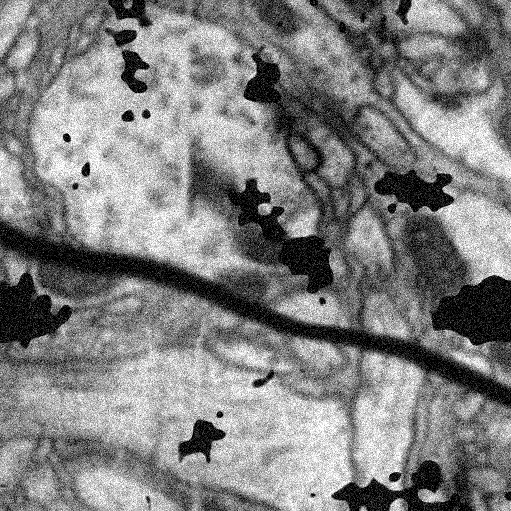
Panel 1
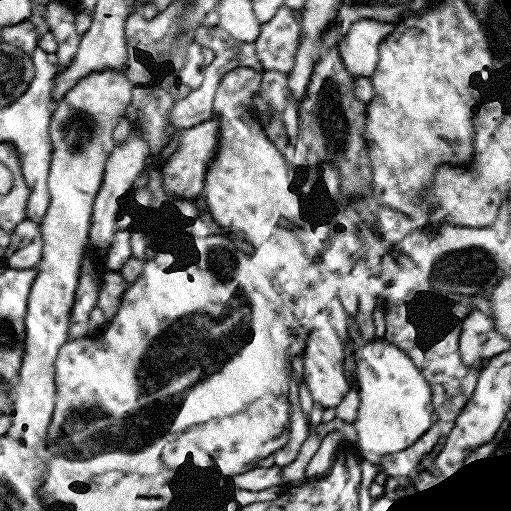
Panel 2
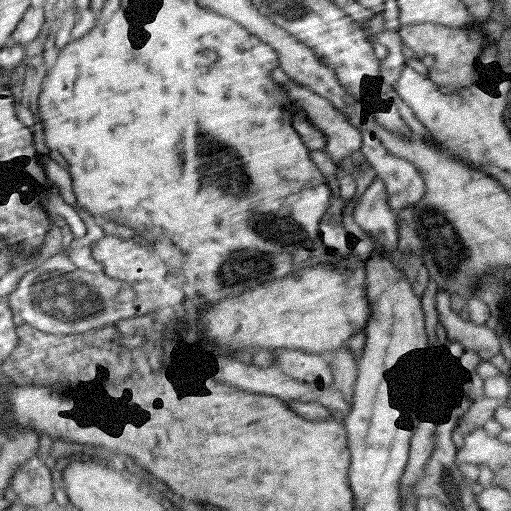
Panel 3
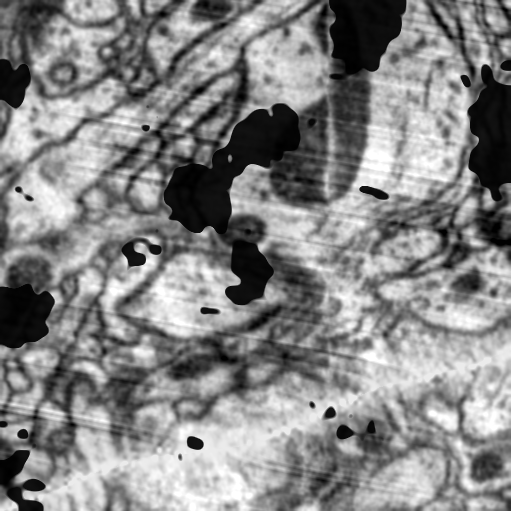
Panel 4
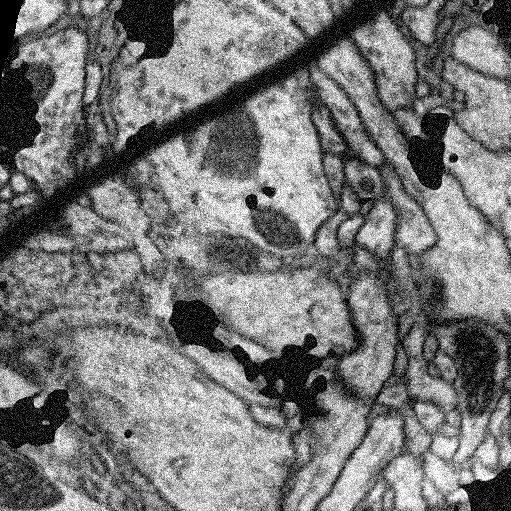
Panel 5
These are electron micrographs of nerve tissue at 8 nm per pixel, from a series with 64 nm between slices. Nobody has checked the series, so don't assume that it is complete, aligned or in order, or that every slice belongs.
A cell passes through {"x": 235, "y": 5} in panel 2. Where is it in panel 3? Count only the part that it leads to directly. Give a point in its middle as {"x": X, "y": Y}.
{"x": 469, "y": 361}

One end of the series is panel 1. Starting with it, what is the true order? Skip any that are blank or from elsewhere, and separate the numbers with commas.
1, 3, 5, 4, 2

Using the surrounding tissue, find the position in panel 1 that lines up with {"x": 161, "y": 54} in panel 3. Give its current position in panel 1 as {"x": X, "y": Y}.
{"x": 157, "y": 67}

